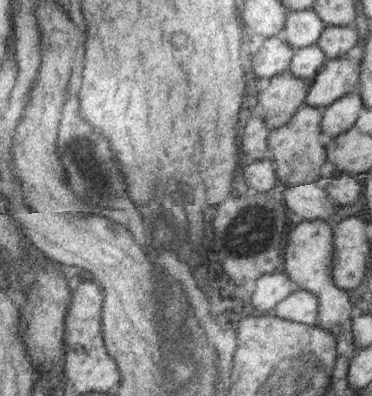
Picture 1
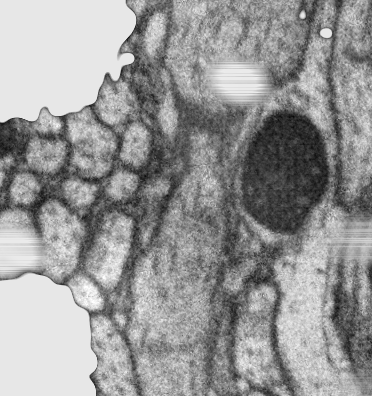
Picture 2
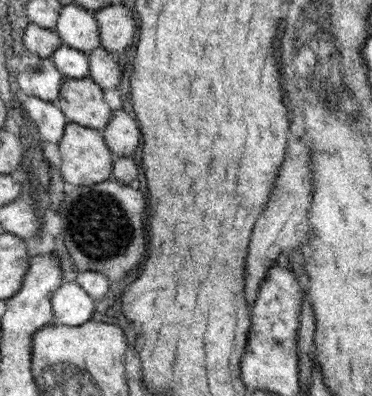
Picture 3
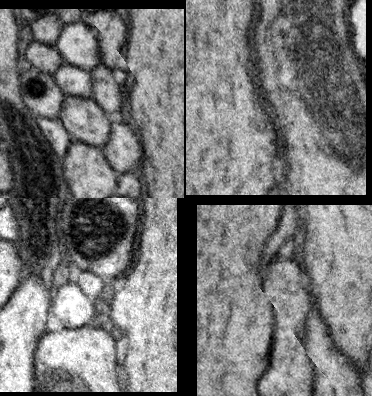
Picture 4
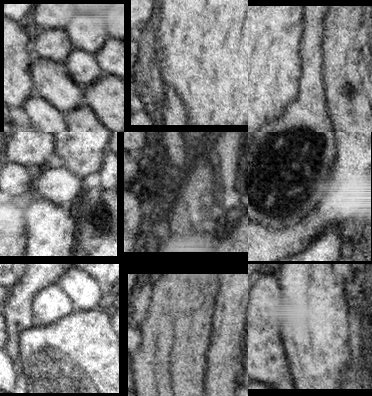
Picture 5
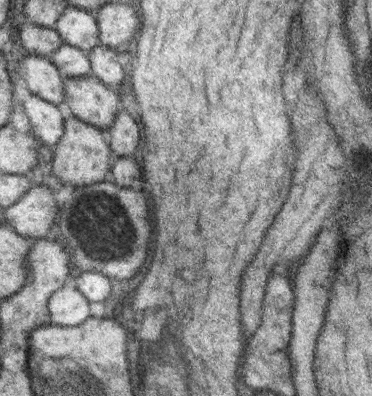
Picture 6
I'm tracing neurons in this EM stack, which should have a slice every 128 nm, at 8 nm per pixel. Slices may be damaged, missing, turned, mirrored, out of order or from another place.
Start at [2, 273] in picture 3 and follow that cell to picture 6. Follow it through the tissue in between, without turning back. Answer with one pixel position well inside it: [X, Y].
[6, 256]

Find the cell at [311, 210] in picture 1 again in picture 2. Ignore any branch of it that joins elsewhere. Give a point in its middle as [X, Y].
[78, 193]

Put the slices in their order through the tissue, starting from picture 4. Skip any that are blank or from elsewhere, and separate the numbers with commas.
4, 3, 6, 1, 5, 2

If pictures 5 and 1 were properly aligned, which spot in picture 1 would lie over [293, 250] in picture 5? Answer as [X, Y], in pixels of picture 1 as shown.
[65, 254]

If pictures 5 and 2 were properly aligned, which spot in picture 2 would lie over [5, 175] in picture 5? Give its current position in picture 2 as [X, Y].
[12, 184]

